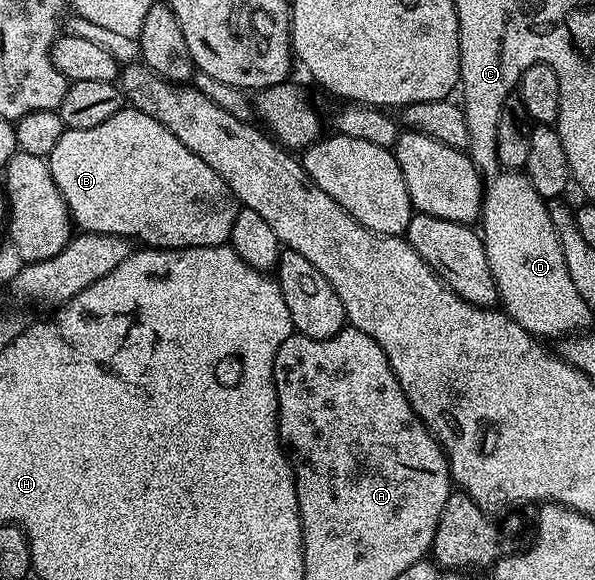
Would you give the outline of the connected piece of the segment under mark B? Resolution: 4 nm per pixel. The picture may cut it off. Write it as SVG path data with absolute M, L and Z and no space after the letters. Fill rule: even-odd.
M123 109L111 121L95 125L95 129L67 129L59 137L59 145L51 149L47 162L51 177L69 206L72 222L76 226L78 223L82 232L118 235L149 249L220 247L229 243L231 225L235 225L239 210L237 198L207 161L199 161L175 133L147 113Z

